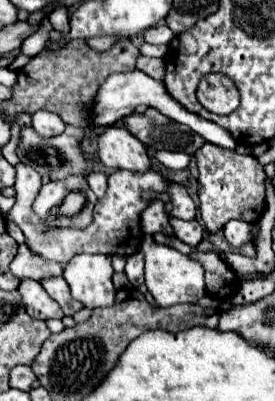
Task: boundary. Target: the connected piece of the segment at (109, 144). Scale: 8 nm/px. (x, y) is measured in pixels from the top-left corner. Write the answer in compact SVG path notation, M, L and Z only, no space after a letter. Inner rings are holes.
M110 127L100 135L98 157L110 169L148 171L152 167L146 147L124 127Z

